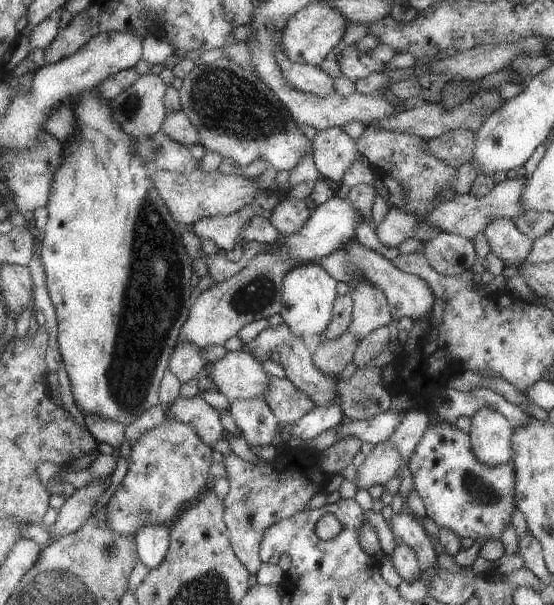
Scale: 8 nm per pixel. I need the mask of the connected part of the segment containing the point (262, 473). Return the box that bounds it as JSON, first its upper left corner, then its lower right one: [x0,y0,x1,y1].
[223,438,362,575]

